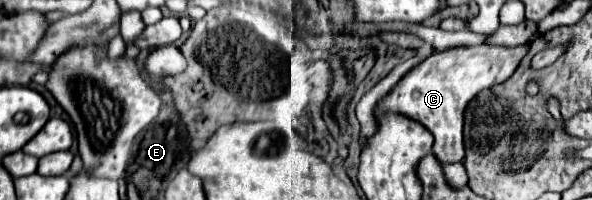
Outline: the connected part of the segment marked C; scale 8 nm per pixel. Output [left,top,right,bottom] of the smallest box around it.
[375,47,525,163]

